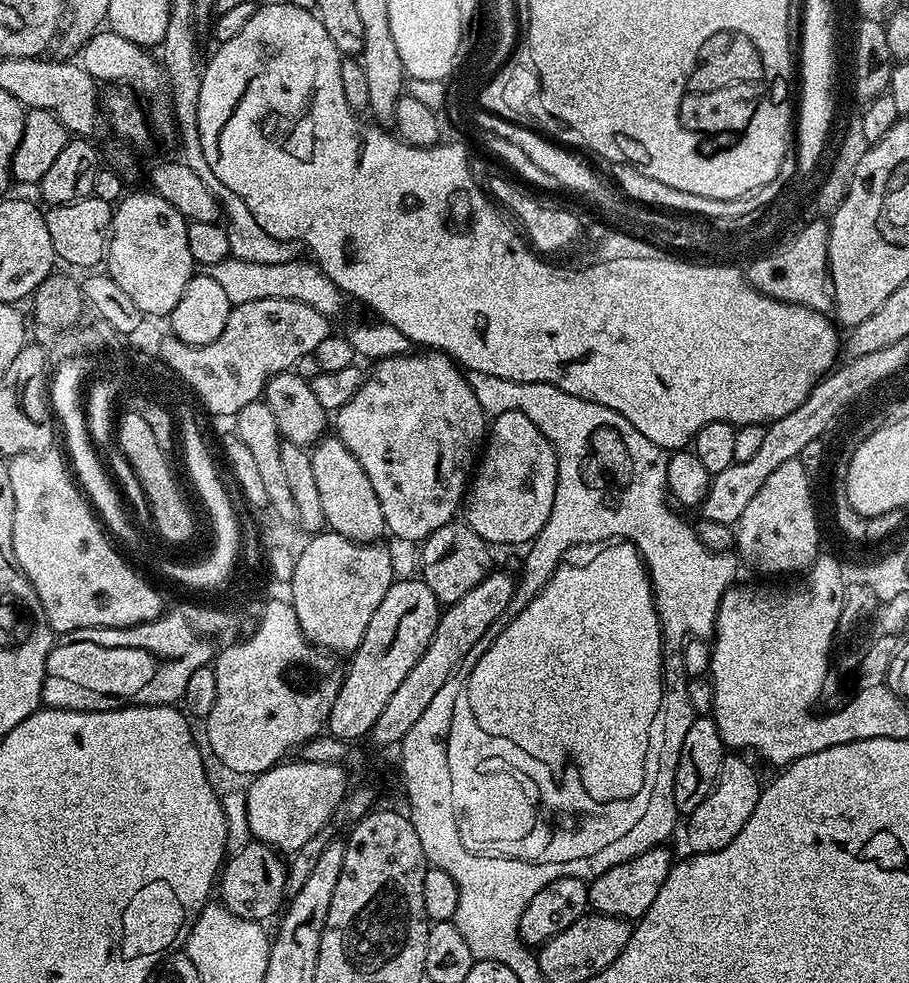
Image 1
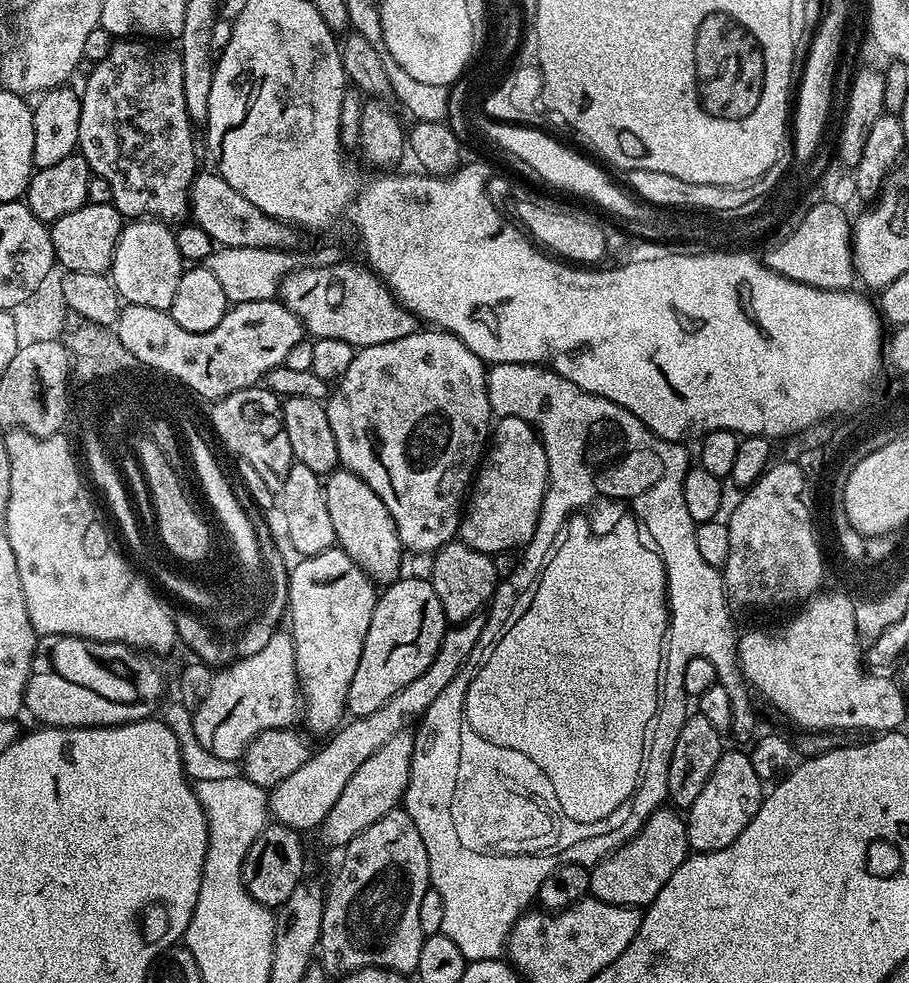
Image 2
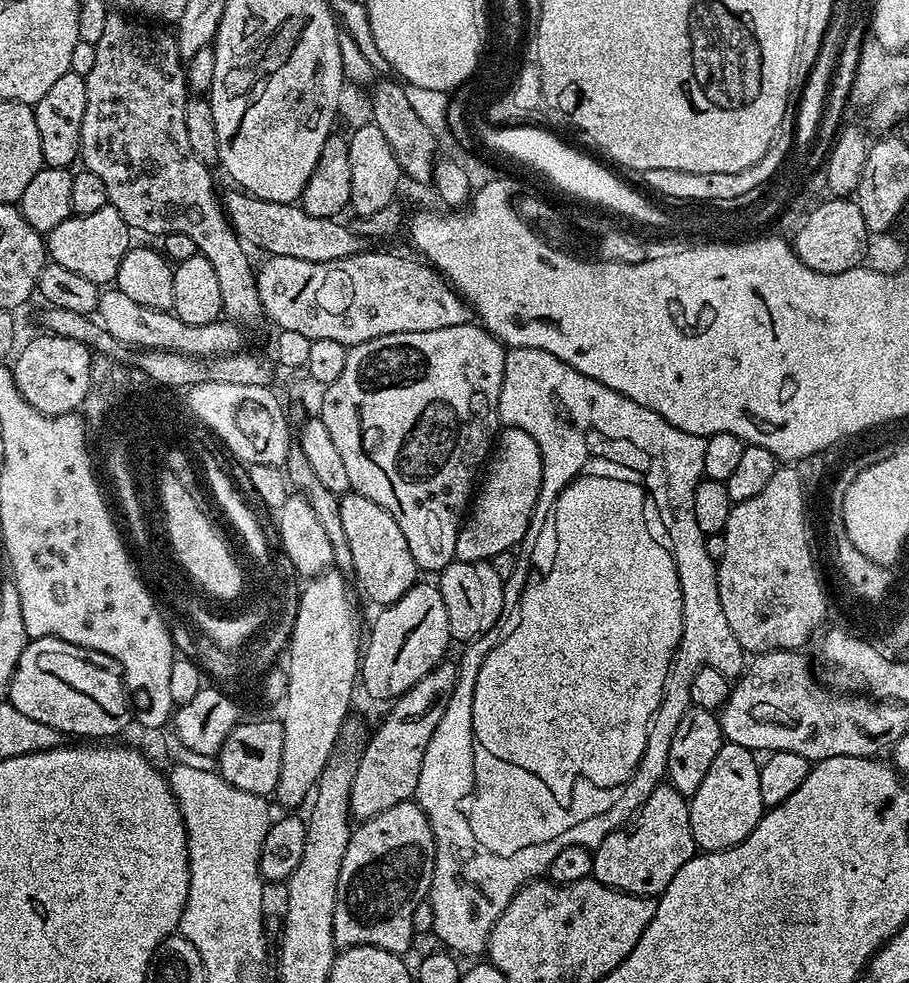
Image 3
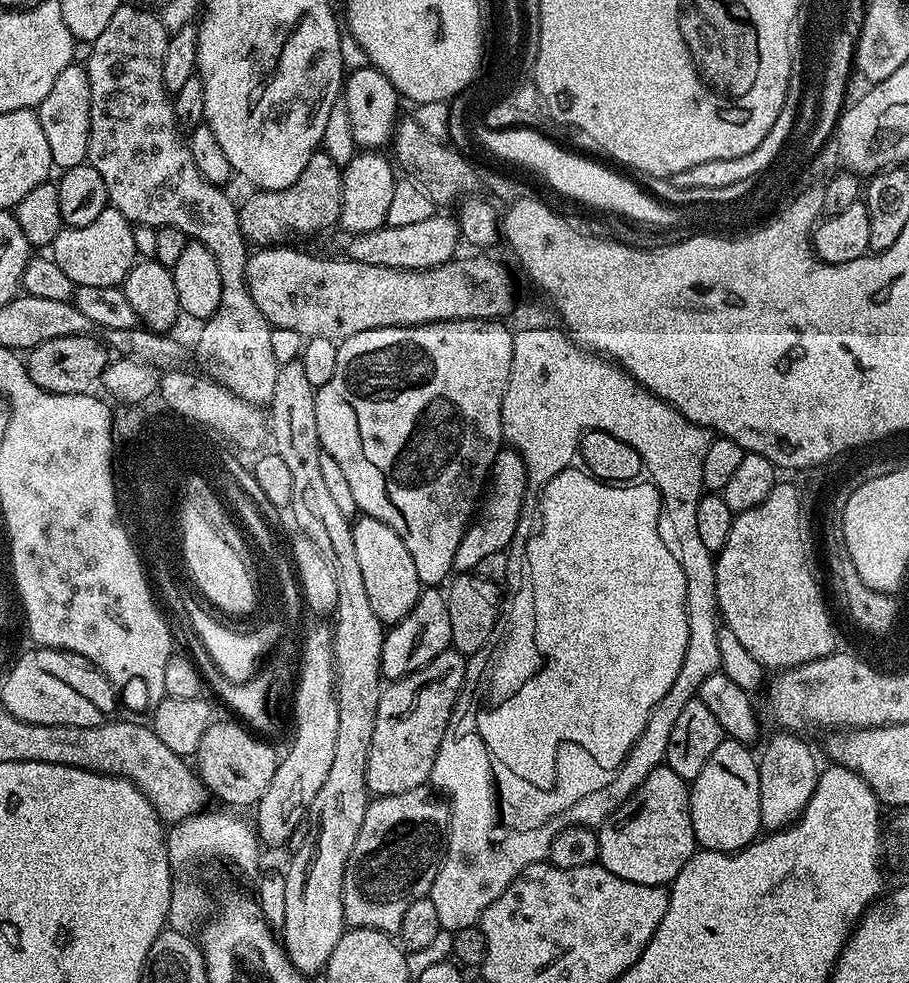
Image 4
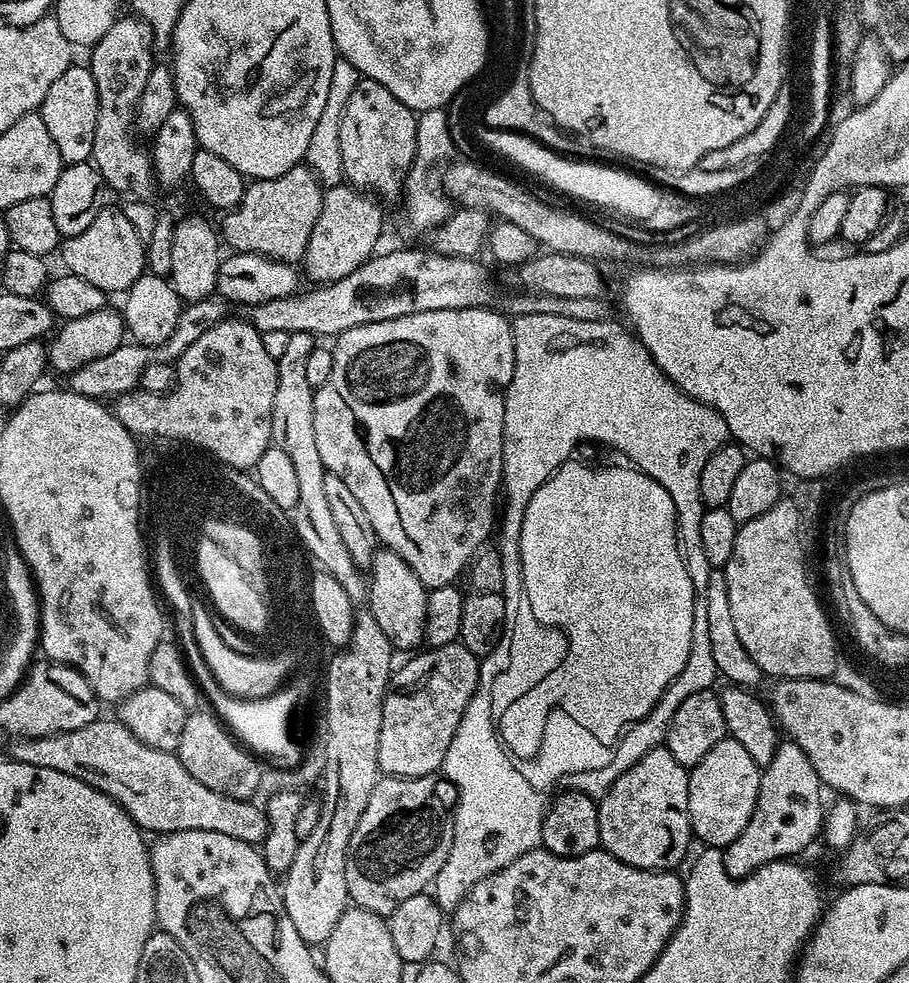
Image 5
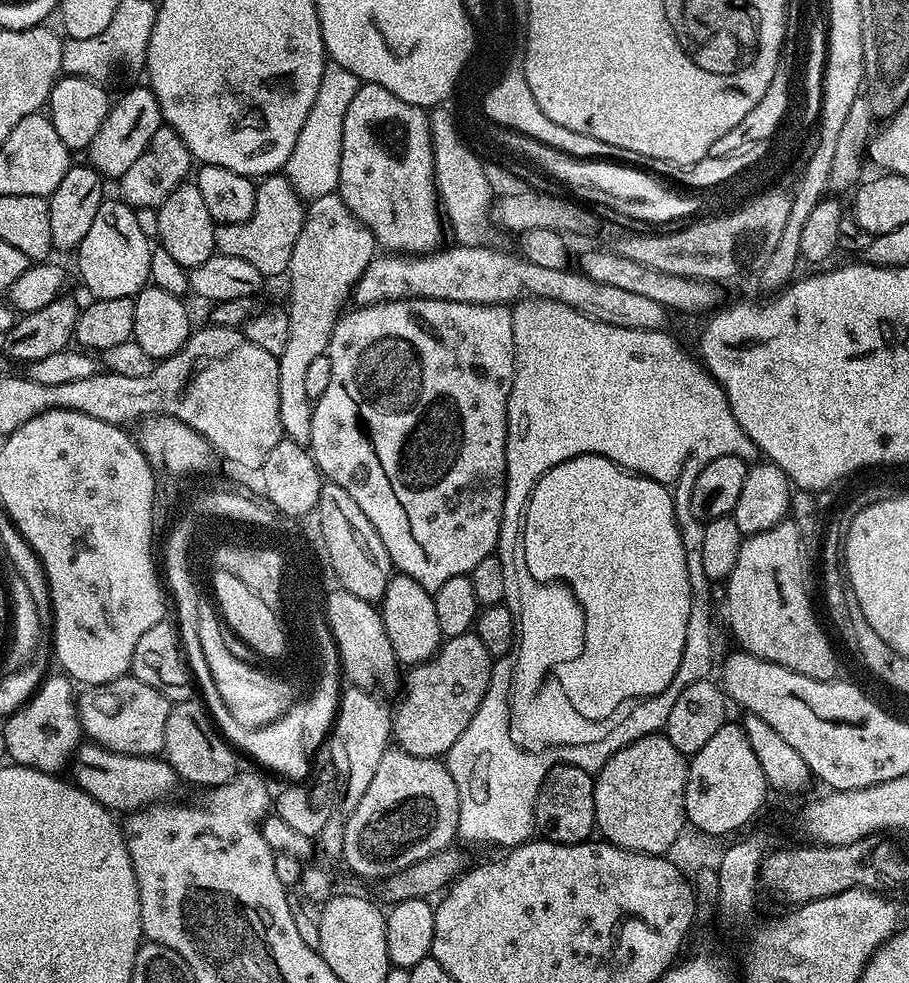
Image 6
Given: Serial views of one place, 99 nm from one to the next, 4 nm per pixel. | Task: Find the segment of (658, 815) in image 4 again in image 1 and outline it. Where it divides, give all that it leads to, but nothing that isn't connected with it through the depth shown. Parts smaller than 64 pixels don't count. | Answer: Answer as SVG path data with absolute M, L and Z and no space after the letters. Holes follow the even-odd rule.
M652 846L647 852L637 852L634 858L621 864L609 863L606 872L588 885L591 911L629 922L635 922L644 916L654 903L654 898L658 898L658 890L662 890L662 882L666 882L674 863L674 856L660 847Z

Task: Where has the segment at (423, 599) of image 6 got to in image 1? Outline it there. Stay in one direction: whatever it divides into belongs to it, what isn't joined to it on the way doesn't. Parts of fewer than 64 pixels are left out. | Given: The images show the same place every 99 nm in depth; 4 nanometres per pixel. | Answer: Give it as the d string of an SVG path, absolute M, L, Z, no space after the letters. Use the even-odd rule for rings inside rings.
M325 435L311 449L310 455L325 525L333 532L357 540L359 544L372 544L380 535L385 535L384 515L378 502L378 494L374 494L374 486L370 486L370 478L366 478L362 462L358 462L358 458L350 454L339 436Z

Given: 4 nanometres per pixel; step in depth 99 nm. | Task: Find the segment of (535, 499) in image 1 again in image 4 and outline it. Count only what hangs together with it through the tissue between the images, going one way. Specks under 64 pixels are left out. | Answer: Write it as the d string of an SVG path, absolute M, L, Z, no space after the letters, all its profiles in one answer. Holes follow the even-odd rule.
M501 447L488 474L486 491L479 501L478 511L464 531L462 542L454 553L452 567L457 573L472 572L484 557L505 551L512 545L514 530L518 530L518 518L522 514L522 502L529 494L526 462L512 447Z

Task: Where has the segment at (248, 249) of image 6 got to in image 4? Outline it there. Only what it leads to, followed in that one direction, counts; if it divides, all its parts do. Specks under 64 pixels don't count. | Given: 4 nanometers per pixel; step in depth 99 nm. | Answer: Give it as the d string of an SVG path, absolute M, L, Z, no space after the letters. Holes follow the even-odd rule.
M318 150L306 162L306 170L298 174L298 178L290 186L282 190L256 190L253 196L243 205L239 205L239 226L246 240L258 246L270 246L281 243L286 236L292 234L312 234L318 230L324 230L339 221L340 207L342 206L342 168L322 150Z

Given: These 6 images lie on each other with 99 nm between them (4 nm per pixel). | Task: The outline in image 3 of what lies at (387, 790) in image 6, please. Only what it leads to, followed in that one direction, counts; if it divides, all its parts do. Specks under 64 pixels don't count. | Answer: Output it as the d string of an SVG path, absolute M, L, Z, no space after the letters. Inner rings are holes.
M403 800L390 810L357 823L346 846L346 858L342 858L342 870L338 874L338 894L334 902L334 942L337 949L354 946L378 946L397 954L407 953L414 933L414 910L425 903L432 889L432 875L436 861L436 839L426 814L412 800Z

